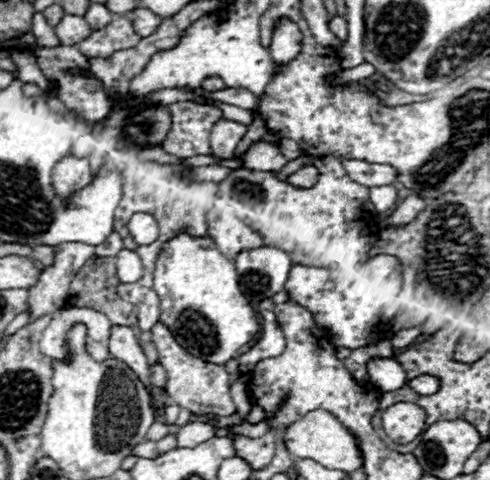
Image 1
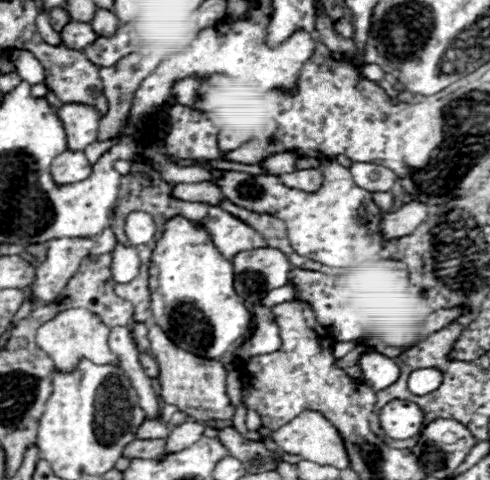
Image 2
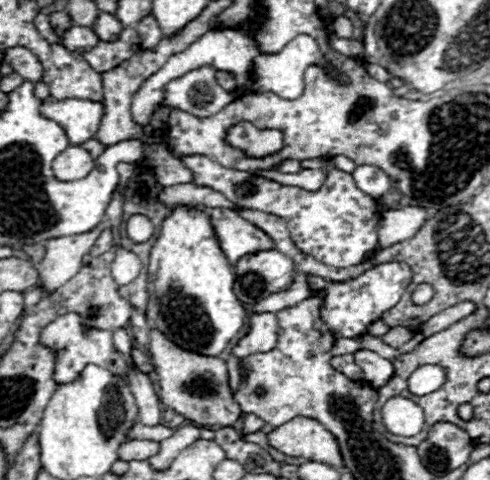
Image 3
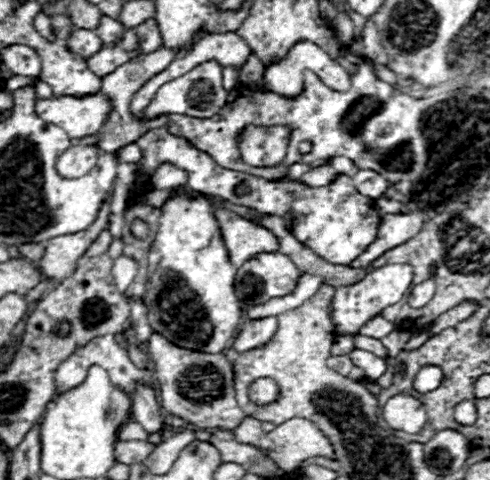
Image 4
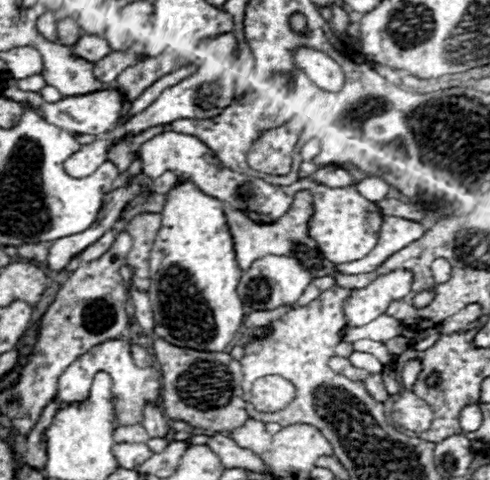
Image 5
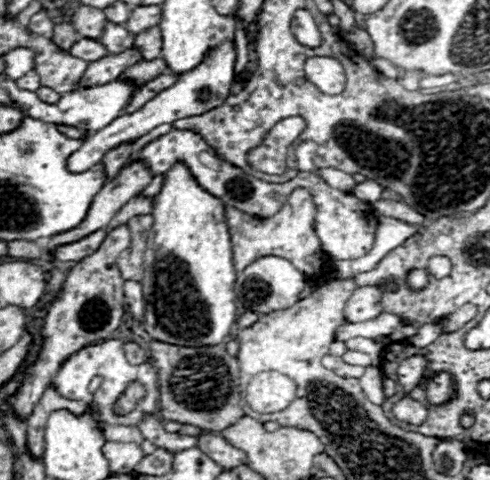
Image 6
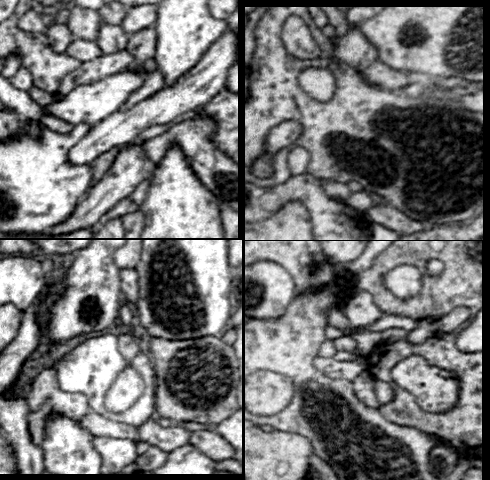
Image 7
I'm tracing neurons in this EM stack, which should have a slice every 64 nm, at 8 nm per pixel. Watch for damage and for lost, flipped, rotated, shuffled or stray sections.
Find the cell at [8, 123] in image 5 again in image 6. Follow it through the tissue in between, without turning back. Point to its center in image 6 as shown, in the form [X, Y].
[0, 120]

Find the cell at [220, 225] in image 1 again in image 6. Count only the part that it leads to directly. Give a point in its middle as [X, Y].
[290, 234]

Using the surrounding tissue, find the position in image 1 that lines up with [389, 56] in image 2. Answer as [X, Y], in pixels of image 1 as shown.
[384, 54]

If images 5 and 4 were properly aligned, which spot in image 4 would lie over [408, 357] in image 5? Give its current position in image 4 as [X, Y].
[403, 355]

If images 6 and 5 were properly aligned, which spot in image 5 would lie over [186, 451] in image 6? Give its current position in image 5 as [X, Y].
[191, 453]

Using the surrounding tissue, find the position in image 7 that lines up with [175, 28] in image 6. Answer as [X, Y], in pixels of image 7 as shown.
[168, 25]

